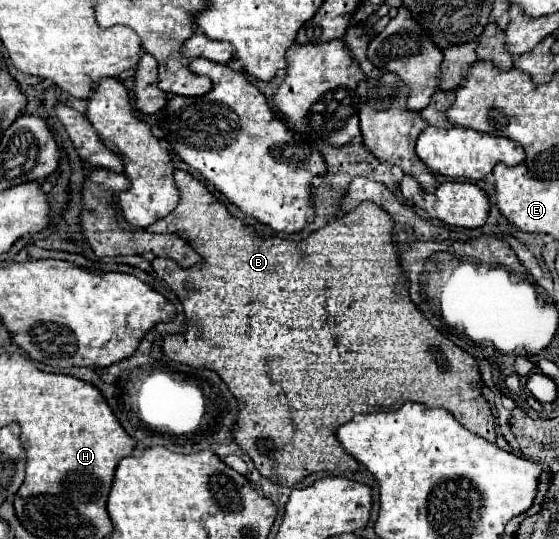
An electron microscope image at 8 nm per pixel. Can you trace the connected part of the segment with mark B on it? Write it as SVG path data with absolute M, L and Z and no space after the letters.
M177 170L173 174L173 180L175 180L175 186L179 188L177 208L169 216L147 226L145 230L147 232L169 232L169 234L181 236L201 256L201 262L195 266L189 266L189 268L181 268L179 264L165 262L165 260L151 262L155 274L159 278L163 278L171 290L175 290L177 298L183 304L183 312L185 312L185 328L187 330L181 334L165 334L163 336L163 354L179 364L185 364L191 368L207 368L207 370L213 370L219 374L219 378L227 384L231 394L237 398L235 442L251 456L251 460L255 462L255 468L259 470L261 476L269 478L275 484L281 484L281 486L295 486L305 476L309 476L313 472L321 472L321 470L325 470L325 472L335 472L335 470L337 472L347 472L347 470L355 472L359 464L353 456L349 456L341 448L341 444L335 438L335 430L341 424L349 422L355 414L367 414L367 412L375 412L375 410L379 412L379 410L389 410L389 408L397 410L407 400L425 404L427 408L443 408L443 410L451 412L453 418L461 426L471 430L473 434L477 434L489 442L495 442L495 418L493 418L489 402L483 398L481 390L477 388L477 380L481 380L479 364L473 360L473 356L463 352L449 338L445 338L435 326L431 326L423 318L423 314L415 308L415 304L409 300L409 294L407 294L409 282L397 262L397 250L393 248L393 240L391 240L393 220L377 204L363 202L355 210L351 210L351 212L331 220L323 228L315 230L305 240L291 242L291 240L281 240L277 236L259 238L255 232L249 230L247 224L243 224L239 218L233 218L227 212L227 208L189 172Z

